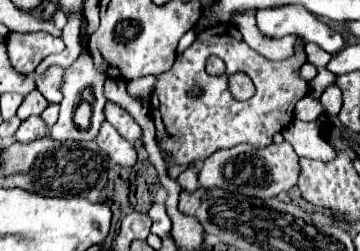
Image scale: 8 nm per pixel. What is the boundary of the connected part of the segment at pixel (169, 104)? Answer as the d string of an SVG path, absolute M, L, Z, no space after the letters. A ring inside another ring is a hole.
M218 23L200 32L183 56L176 58L173 68L157 78L157 86L151 94L151 114L157 126L155 140L165 162L189 164L193 160L205 160L217 150L243 142L253 148L269 146L273 134L293 120L295 104L309 94L309 84L297 76L297 70L303 64L305 52L301 46L293 58L271 62L247 46L237 26ZM213 54L227 64L229 74L237 70L249 74L255 84L251 100L237 102L227 90L225 78L209 76L205 72L205 62ZM193 90L199 90L199 94L193 96Z

